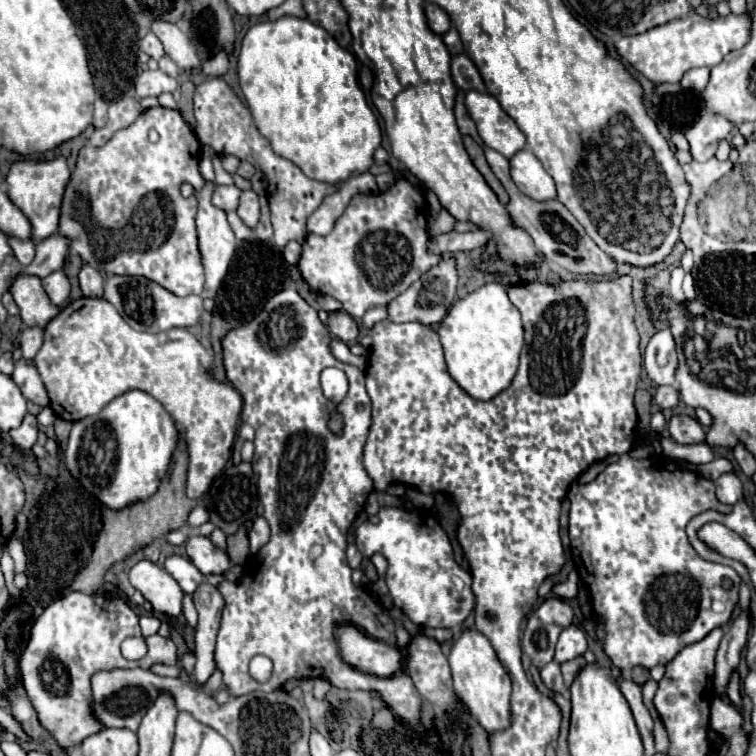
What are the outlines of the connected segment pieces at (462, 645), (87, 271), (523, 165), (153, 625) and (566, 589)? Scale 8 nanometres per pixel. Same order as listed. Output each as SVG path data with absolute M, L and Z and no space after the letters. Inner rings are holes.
M467 628L453 642L449 652L449 666L453 674L453 688L467 704L471 716L487 730L503 730L511 724L511 678L501 666L491 642L475 628Z
M89 264L83 266L79 272L79 286L83 290L83 296L87 298L101 298L103 296L103 276L93 270Z
M519 150L509 160L509 164L511 164L511 178L525 196L541 202L557 196L553 178L545 172L541 162L529 150Z
M143 616L141 618L141 630L143 630L143 636L151 636L151 634L157 634L161 622L155 618L155 616Z
M573 569L565 582L559 582L553 586L553 594L559 596L559 598L565 598L565 600L571 600L575 598L578 593L578 583L580 577L576 569Z

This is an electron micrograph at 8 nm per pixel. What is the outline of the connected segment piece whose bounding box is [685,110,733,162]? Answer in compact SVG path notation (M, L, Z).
M705 110L705 114L701 114L701 118L697 118L697 122L689 130L685 130L685 138L689 142L689 152L693 160L705 162L711 156L715 156L719 140L729 138L731 130L733 124L729 120Z

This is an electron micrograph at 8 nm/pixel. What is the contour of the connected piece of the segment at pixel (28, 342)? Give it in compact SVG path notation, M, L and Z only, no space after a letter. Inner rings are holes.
M23 326L21 330L20 349L23 352L23 358L33 364L37 350L43 344L43 328L41 326Z

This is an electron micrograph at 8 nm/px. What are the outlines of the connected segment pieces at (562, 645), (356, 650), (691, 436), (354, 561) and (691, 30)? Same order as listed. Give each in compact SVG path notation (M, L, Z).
M571 624L559 636L559 642L555 646L555 660L567 662L577 656L583 656L585 650L587 650L587 640L585 640L583 630L579 630L575 624Z
M337 626L335 638L341 658L361 672L373 676L393 676L403 668L403 654L399 648L369 638L357 626Z
M673 416L667 424L669 434L679 444L697 444L705 442L705 432L701 424L691 416Z
M350 543L346 549L346 558L349 566L352 569L357 569L361 566L362 555L354 543Z
M691 12L685 18L651 28L643 34L623 36L621 40L615 42L615 50L647 80L651 80L655 84L663 84L663 82L679 82L681 76L691 68L697 68L697 66L711 68L711 66L719 64L731 50L743 48L749 40L749 34L751 34L749 14L703 18L695 12Z

